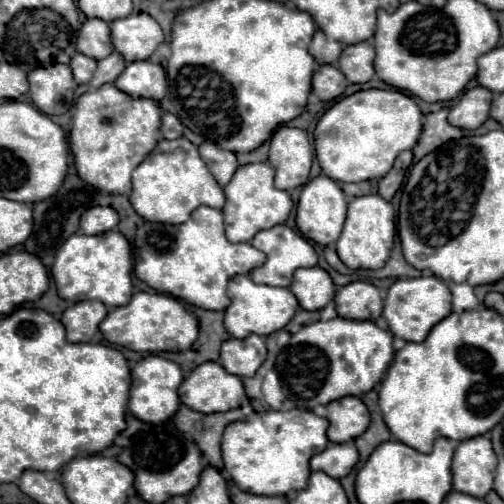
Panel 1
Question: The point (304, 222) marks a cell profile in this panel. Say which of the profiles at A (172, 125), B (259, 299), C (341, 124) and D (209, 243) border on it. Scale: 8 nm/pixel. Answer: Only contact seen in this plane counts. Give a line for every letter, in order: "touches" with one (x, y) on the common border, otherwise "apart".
A: apart
B: apart
C: touches (331, 178)
D: apart

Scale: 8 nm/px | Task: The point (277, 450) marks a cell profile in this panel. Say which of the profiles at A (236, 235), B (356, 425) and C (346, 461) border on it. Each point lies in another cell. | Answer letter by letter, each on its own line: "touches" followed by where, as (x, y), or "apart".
A: apart
B: touches (327, 428)
C: touches (314, 454)

